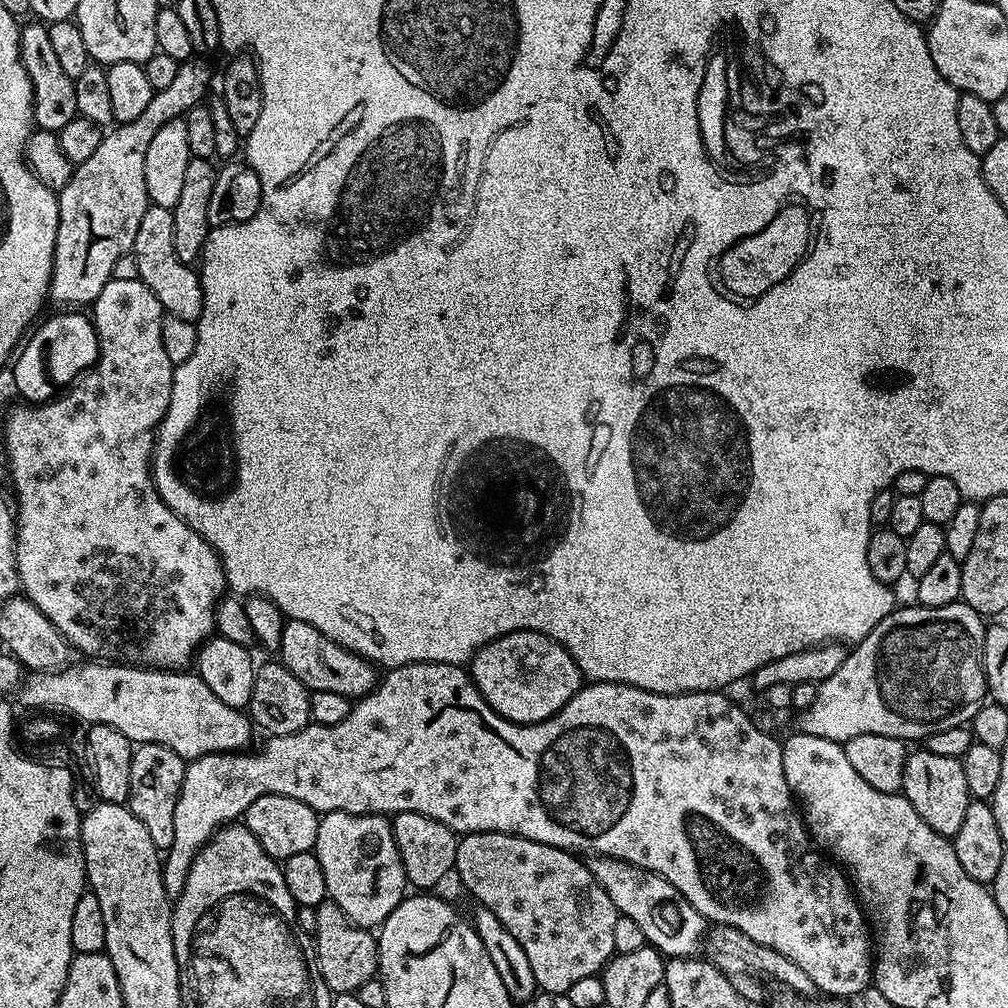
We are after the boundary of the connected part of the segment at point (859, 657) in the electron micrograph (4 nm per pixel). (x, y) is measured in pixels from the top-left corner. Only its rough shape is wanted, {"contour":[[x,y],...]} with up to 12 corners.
{"contour":[[897,607],[799,731],[905,742],[971,722],[985,617]]}

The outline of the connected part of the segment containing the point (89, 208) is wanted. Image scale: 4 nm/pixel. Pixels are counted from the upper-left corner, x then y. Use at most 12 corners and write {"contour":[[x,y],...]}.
{"contour":[[181,63],[58,194],[50,289],[91,305],[150,203],[146,150],[208,92]]}

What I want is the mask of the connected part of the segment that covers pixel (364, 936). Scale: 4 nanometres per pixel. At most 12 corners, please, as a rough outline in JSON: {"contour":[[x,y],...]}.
{"contour":[[332,900],[314,909],[318,970],[333,994],[377,975],[377,937]]}

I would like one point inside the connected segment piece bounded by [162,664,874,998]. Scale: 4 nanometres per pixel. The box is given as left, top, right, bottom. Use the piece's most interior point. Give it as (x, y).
(689, 787)

